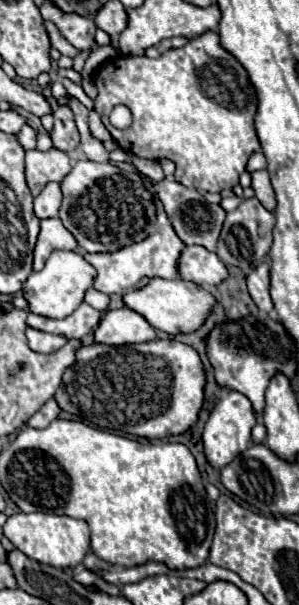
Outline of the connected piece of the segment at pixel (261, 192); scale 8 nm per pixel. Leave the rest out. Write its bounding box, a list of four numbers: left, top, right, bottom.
[251,170,277,212]

